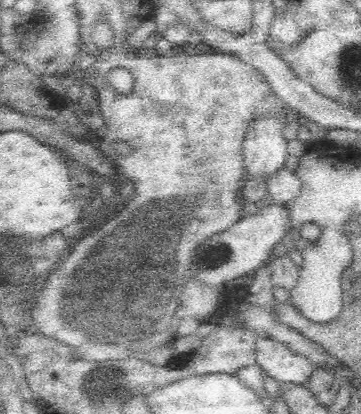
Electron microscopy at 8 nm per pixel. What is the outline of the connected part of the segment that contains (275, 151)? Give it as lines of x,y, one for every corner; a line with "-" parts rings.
260,116
250,124
242,148
244,170
248,180
266,182
280,168
288,156
288,140
284,138
286,124
274,116

